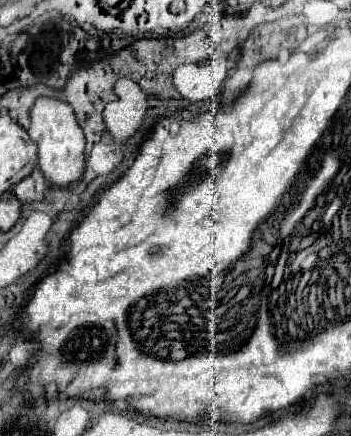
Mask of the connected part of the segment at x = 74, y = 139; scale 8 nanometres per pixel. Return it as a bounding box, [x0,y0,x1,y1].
[28,98,86,188]

